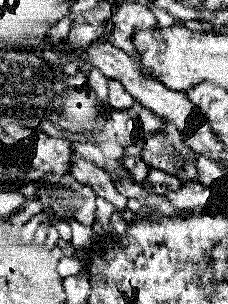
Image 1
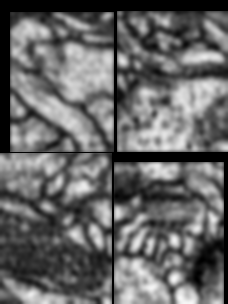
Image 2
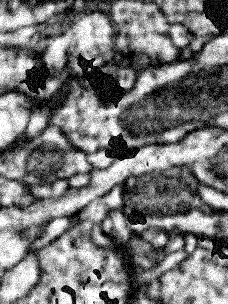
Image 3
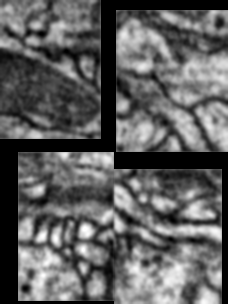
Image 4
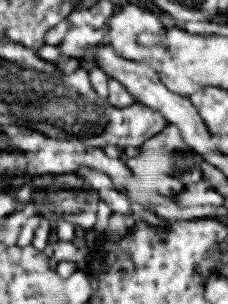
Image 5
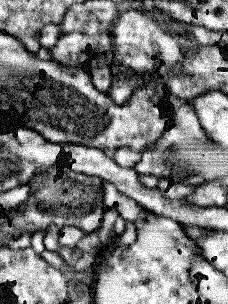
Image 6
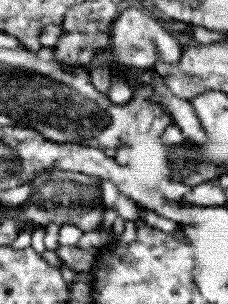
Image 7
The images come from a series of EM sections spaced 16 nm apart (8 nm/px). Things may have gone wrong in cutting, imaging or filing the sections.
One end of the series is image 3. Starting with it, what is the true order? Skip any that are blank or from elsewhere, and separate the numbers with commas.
3, 6, 7, 4, 5, 2, 1

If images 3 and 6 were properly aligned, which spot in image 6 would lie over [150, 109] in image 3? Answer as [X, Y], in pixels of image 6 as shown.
[77, 109]

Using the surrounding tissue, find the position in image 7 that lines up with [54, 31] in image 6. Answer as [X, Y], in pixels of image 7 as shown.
[54, 31]

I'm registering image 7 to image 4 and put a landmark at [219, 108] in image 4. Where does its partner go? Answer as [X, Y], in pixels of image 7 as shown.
[218, 98]

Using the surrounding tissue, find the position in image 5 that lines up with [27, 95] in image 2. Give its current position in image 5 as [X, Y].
[131, 83]

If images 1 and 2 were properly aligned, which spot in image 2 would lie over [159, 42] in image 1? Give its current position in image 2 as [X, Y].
[55, 54]

